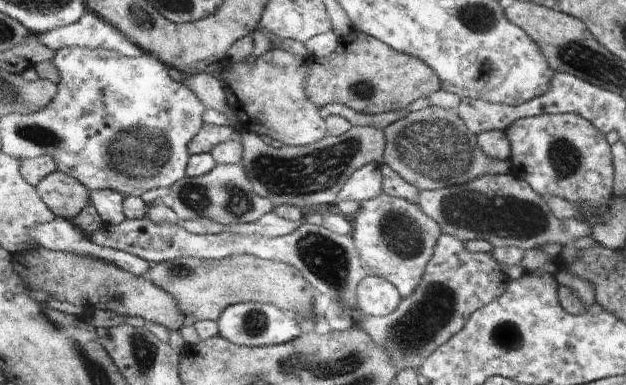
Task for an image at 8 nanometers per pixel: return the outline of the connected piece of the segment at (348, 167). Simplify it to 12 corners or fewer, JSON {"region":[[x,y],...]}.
{"region":[[352,125],[309,145],[242,129],[252,190],[275,207],[336,203],[355,170],[383,164],[385,134]]}

